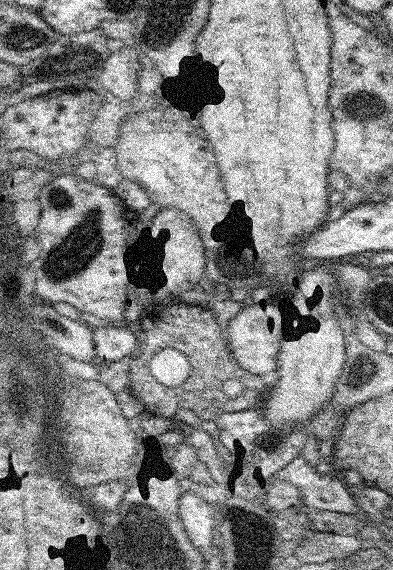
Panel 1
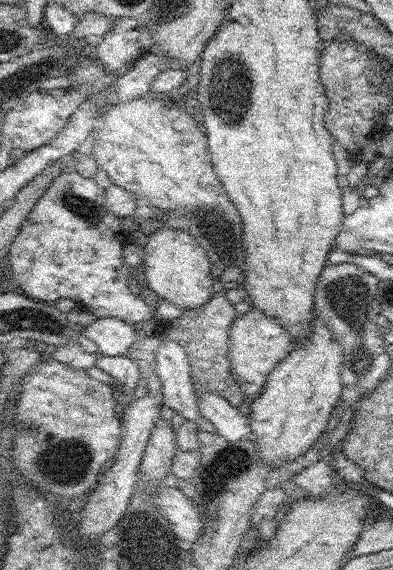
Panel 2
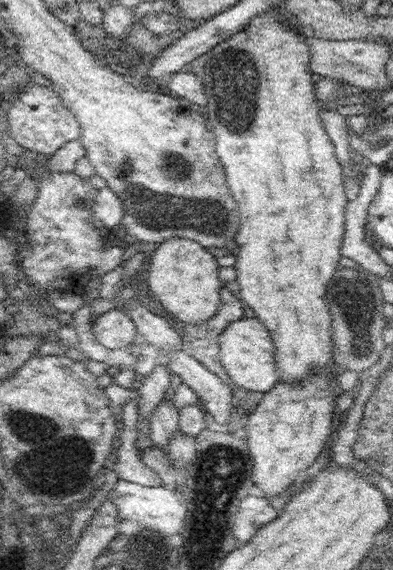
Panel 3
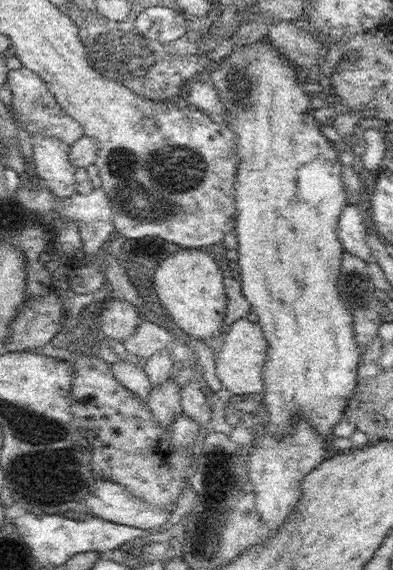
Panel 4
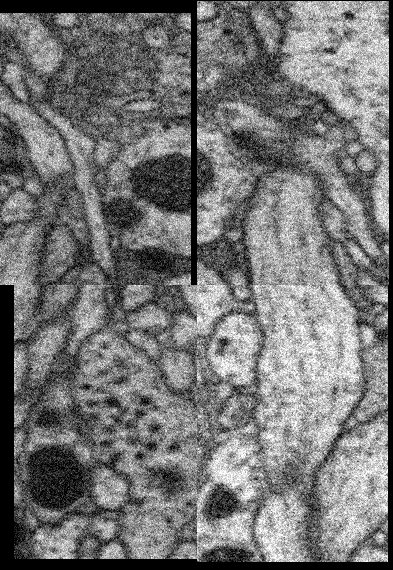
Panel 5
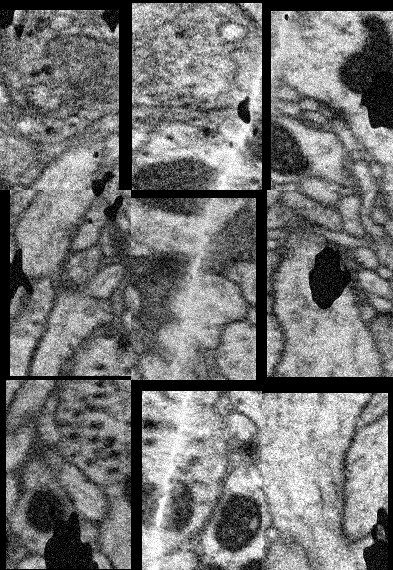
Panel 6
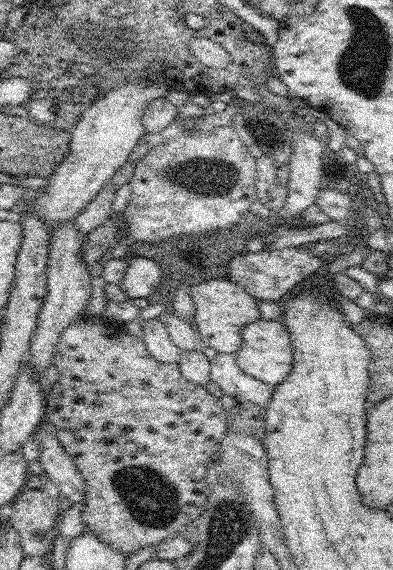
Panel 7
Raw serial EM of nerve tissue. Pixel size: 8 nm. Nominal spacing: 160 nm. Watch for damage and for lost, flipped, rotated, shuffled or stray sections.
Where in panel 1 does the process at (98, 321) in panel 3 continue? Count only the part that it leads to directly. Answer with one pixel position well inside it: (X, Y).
(111, 343)

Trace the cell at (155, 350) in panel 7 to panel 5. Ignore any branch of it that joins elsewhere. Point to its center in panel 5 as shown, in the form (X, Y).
(177, 365)

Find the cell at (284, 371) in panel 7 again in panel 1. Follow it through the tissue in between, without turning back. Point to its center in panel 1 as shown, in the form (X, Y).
(255, 335)

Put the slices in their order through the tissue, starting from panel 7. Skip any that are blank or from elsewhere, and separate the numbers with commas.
7, 6, 5, 4, 3, 2, 1

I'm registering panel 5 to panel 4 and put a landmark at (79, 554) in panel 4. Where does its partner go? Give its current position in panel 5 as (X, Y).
(92, 543)

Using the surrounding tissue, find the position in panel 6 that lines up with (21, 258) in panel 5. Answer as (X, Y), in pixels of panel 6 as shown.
(35, 249)

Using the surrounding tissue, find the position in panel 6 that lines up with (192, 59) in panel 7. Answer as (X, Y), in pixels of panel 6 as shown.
(191, 69)

